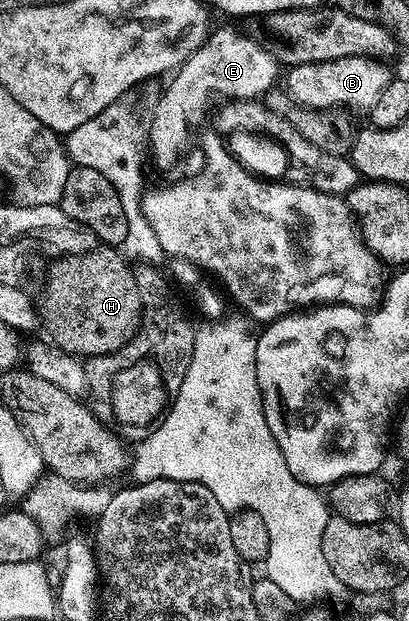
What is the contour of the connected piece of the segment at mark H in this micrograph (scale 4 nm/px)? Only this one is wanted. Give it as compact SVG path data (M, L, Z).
M101 247L100 253L92 256L92 259L84 260L84 268L75 268L75 272L65 275L64 280L56 281L53 285L52 296L44 307L42 316L48 319L48 328L52 331L51 342L61 352L79 358L91 358L105 356L116 352L121 346L133 340L140 330L142 323L142 311L146 304L140 301L142 296L142 284L131 272L129 261L115 247Z

